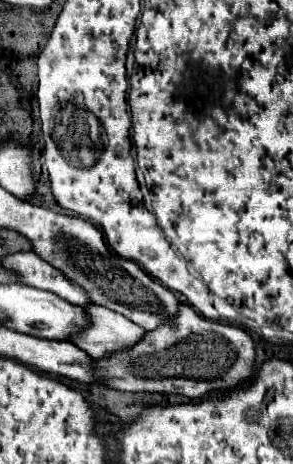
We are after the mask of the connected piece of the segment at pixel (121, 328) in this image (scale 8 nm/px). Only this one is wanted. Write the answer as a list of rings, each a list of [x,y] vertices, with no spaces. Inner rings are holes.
[[[95,304],[87,306],[85,310],[91,324],[85,332],[73,336],[71,342],[83,348],[93,358],[103,358],[123,348],[135,346],[145,336],[145,330],[139,328],[139,324],[131,324],[131,320],[119,316],[119,312],[111,312]]]

